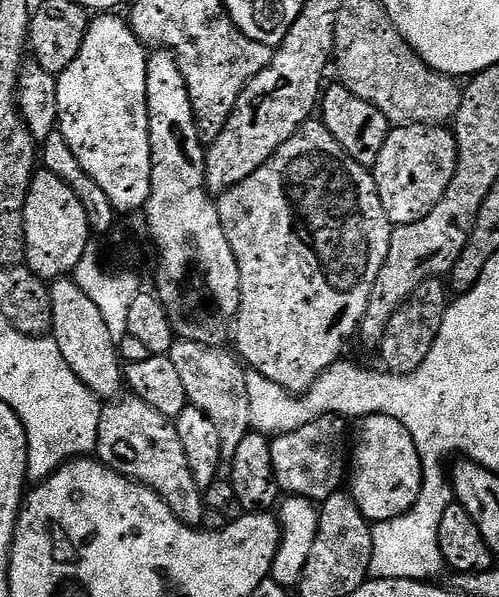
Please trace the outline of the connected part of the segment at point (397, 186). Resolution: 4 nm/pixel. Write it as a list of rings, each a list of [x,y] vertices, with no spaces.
[[[425,123],[392,126],[373,169],[381,205],[392,225],[413,225],[413,221],[429,217],[437,201],[445,197],[445,189],[449,189],[449,181],[453,181],[458,160],[457,141],[446,126]]]

